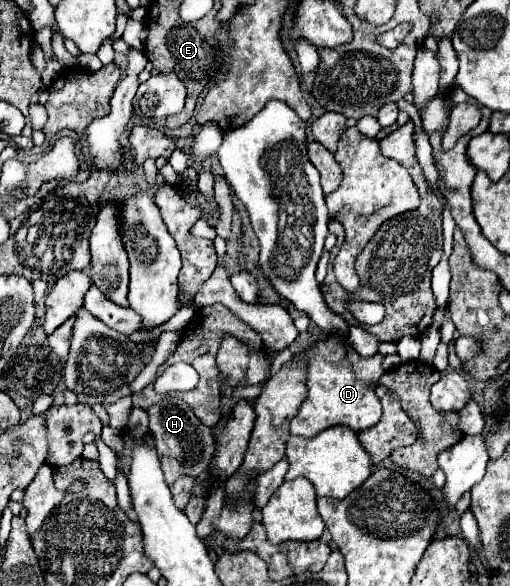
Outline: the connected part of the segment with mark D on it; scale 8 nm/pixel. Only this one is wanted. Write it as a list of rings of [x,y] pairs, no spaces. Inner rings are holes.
[[[323,331],[315,343],[305,347],[291,359],[293,363],[305,367],[307,399],[301,403],[297,415],[291,419],[289,433],[311,439],[323,429],[335,425],[347,425],[357,433],[367,427],[373,427],[383,415],[383,407],[379,403],[379,397],[375,395],[375,383],[385,373],[381,365],[383,359],[385,355],[381,353],[363,359],[353,351],[353,347],[343,335]]]

